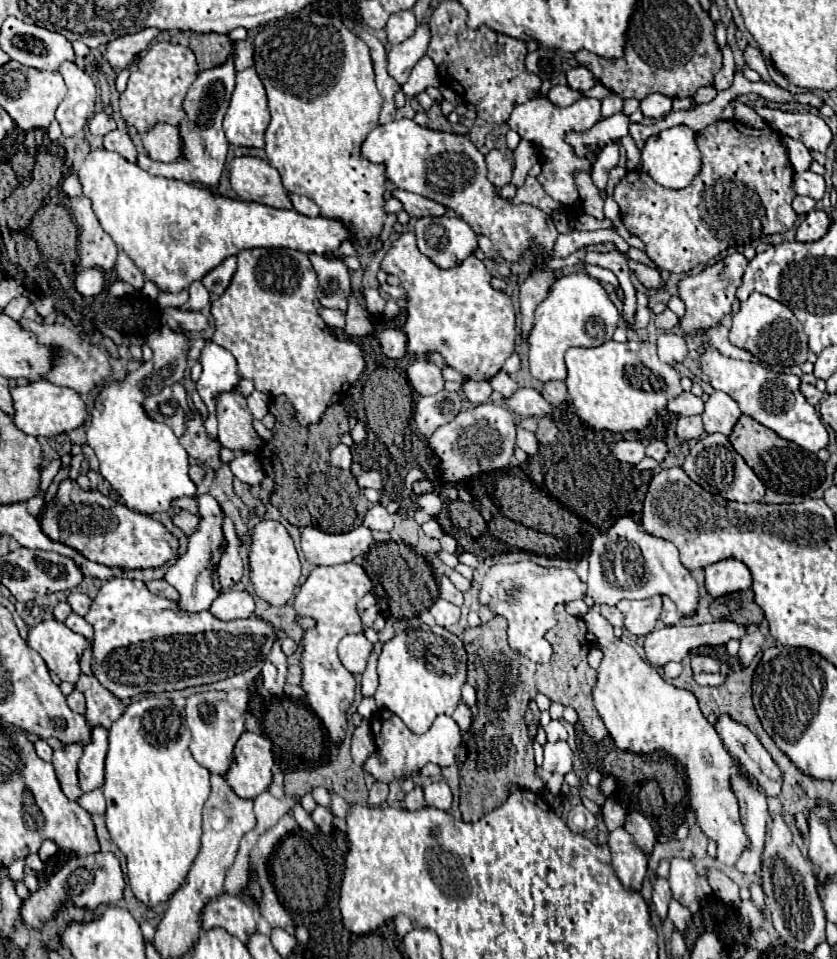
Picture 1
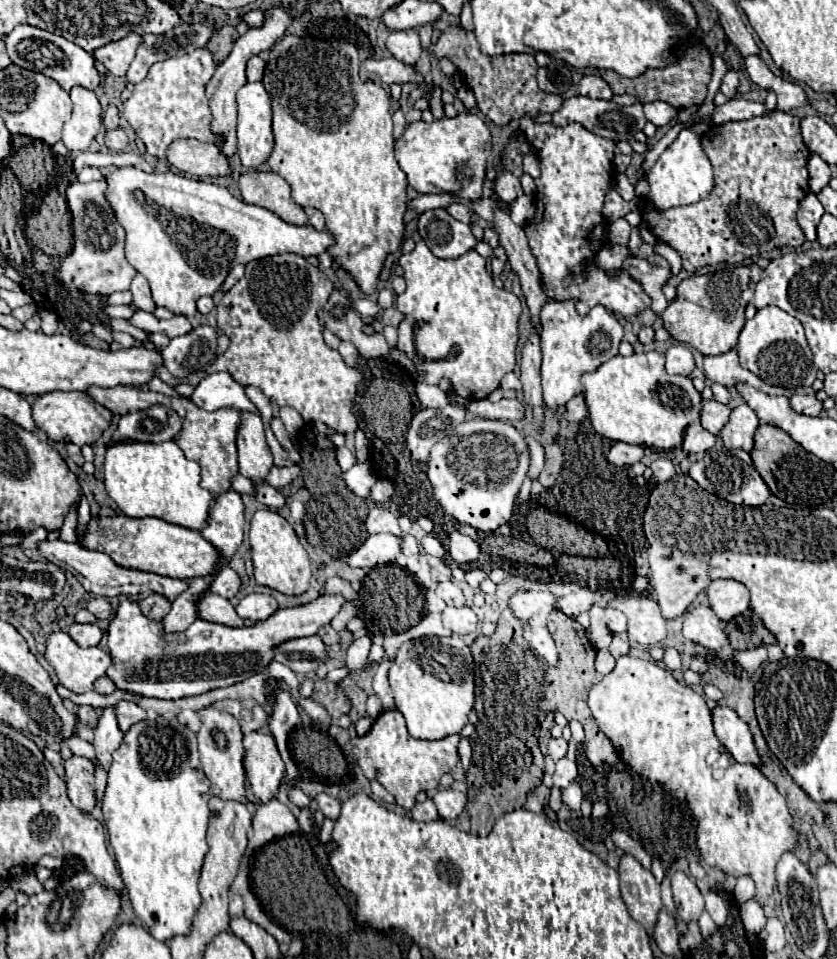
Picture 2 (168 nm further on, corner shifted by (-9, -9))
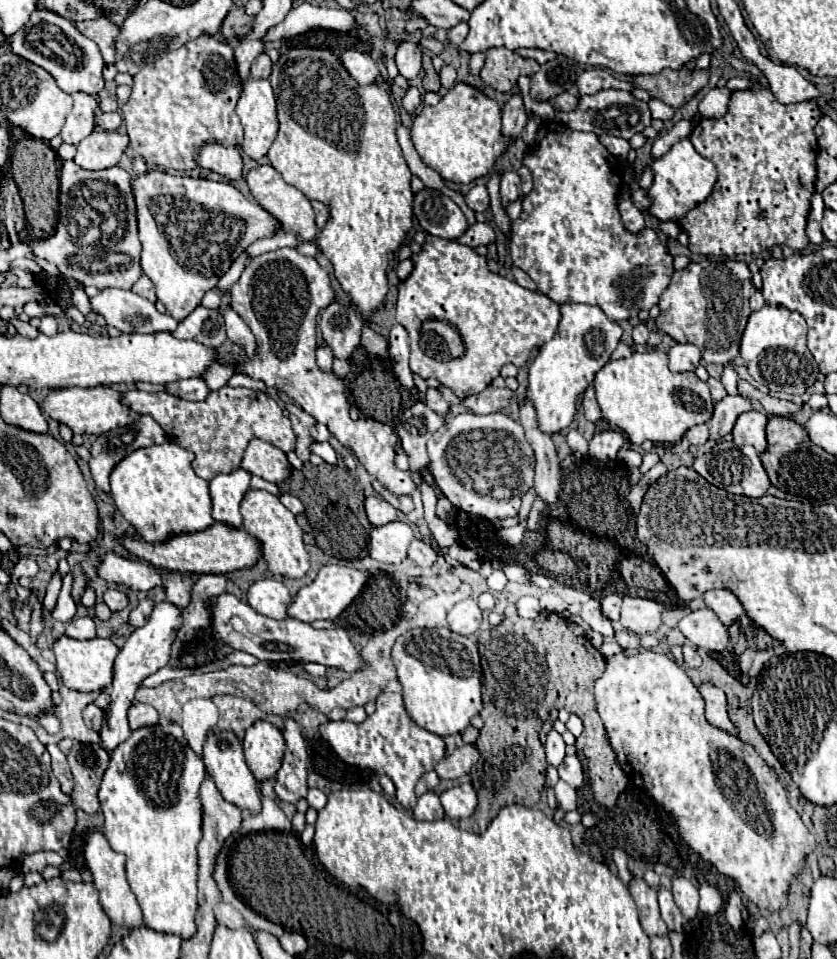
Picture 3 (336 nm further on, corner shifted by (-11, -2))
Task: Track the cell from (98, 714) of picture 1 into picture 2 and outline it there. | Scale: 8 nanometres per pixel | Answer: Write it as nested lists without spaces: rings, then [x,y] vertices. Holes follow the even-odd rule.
[[[119,701],[115,705],[115,711],[117,711],[117,721],[119,721],[121,731],[129,731],[131,725],[147,719],[145,709],[141,709],[135,701]]]

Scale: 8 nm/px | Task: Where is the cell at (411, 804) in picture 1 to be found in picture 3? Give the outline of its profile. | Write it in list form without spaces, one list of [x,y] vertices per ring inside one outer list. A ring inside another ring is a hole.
[[[427,792],[421,798],[417,798],[417,804],[413,808],[413,816],[417,820],[439,820],[445,818],[443,806],[439,802],[439,796],[435,792]]]

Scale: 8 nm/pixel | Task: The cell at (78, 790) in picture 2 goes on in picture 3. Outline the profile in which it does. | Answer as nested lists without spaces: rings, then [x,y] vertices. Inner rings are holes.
[[[75,744],[67,754],[71,772],[73,772],[73,792],[71,800],[75,808],[95,814],[99,810],[99,784],[103,772],[109,764],[109,754],[99,744]]]

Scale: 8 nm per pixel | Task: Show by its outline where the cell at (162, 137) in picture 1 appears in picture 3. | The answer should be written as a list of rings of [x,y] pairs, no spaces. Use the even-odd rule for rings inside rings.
[[[203,144],[195,152],[195,162],[201,168],[227,176],[229,180],[239,180],[243,176],[243,162],[237,148],[227,148],[221,144]]]

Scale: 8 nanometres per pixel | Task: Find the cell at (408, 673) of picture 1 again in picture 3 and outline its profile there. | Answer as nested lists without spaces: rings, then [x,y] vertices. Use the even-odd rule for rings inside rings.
[[[415,628],[397,638],[393,664],[403,686],[403,700],[411,720],[439,736],[459,734],[481,712],[481,666],[477,644],[449,628]]]

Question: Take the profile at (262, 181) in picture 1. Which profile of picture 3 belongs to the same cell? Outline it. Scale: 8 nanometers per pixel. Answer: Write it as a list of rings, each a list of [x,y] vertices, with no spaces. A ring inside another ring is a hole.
[[[257,166],[253,168],[247,176],[245,176],[251,196],[267,210],[271,212],[283,226],[283,230],[287,232],[295,232],[297,236],[301,236],[303,240],[315,240],[317,236],[317,228],[315,228],[315,214],[311,208],[311,202],[305,198],[303,192],[299,192],[297,188],[289,186],[283,182],[283,178],[279,176],[279,172],[273,166]]]

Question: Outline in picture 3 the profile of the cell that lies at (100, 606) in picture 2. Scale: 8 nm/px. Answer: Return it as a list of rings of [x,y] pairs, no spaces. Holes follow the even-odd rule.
[[[109,588],[109,590],[103,594],[103,602],[105,602],[113,612],[117,612],[117,610],[123,610],[123,608],[127,606],[127,596],[125,596],[121,590],[117,590],[117,588]]]

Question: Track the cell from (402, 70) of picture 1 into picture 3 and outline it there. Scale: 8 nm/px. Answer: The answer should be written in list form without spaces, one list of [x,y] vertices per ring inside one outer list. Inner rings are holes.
[[[347,50],[341,54],[341,62],[343,66],[347,68],[347,72],[361,84],[373,84],[375,82],[375,76],[379,76],[379,62],[365,54],[365,52],[359,52],[359,50]]]

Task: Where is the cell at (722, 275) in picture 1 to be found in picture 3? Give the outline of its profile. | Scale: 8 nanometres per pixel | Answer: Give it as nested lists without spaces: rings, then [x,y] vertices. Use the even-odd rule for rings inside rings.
[[[703,260],[689,264],[681,272],[671,276],[667,290],[659,300],[657,330],[669,334],[677,342],[695,344],[707,364],[727,364],[739,356],[739,342],[745,330],[749,310],[749,298],[757,292],[751,282],[751,272],[745,262],[717,264]]]

